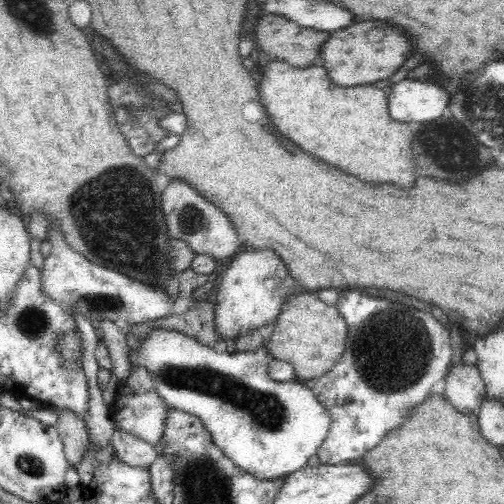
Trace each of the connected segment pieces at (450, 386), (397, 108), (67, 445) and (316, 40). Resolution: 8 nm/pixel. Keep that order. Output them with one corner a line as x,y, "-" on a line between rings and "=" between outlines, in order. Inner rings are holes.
459,363
445,376
444,396
458,411
473,413
485,400
485,384
477,365
=
402,80
394,88
388,88
387,100
392,119
402,123
428,122
442,116
448,94
436,82
=
39,401
37,402
38,409
44,409
45,407
56,411
56,415
58,415
58,422
56,422
55,427
62,439
67,463
70,467
78,466
89,442
88,431
83,417
65,408
55,408
55,406
47,406
=
270,13
268,16
262,16
254,28
256,28
256,47
262,49
272,60
282,60
301,70
317,64
322,46
330,38
329,32
301,27
282,15

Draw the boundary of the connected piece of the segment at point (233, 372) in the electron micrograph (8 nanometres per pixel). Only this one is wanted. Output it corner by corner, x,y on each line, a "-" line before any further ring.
276,319
262,331
262,346
254,351
220,353
212,346
199,343
194,337
178,330
153,329
146,338
133,342
134,352
139,355
140,365
151,376
152,386
169,408
187,412
199,418
210,432
214,444
238,468
260,480
272,480
288,476
306,466
309,458
317,454
329,432
329,412
318,402
316,395
297,379
278,382
268,374
269,364
274,360
267,349

